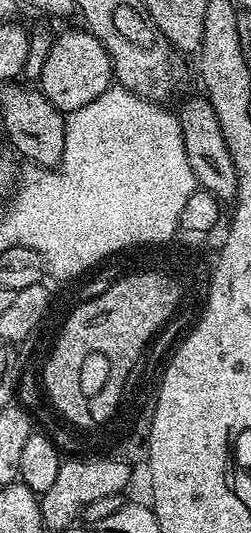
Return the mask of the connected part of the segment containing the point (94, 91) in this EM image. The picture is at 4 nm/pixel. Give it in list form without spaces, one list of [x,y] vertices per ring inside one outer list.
[[[71,28],[54,37],[49,58],[45,58],[45,66],[37,78],[39,91],[64,114],[81,110],[81,106],[89,106],[93,98],[97,98],[113,84],[111,58],[105,46],[92,32],[79,28]]]

